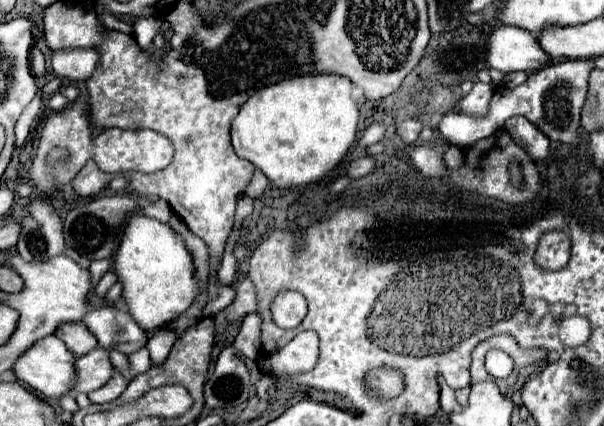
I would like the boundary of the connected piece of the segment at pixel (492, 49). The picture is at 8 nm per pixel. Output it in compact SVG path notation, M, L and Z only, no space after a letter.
M495 26L487 32L485 64L501 72L537 72L549 64L549 56L541 50L531 32L509 26Z

